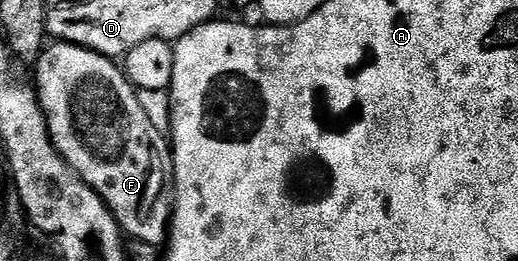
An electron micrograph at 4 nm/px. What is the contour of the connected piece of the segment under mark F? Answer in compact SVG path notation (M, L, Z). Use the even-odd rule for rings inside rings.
M53 42L45 46L35 63L34 92L56 154L68 164L76 178L108 207L121 232L129 240L163 244L172 222L174 202L171 194L164 195L166 159L165 156L164 159L160 156L160 151L156 148L157 136L153 135L152 127L140 112L136 91L130 86L123 70L105 55L87 51L73 43Z

